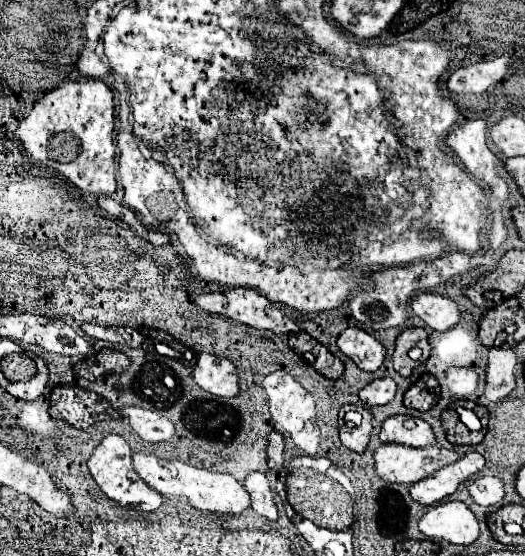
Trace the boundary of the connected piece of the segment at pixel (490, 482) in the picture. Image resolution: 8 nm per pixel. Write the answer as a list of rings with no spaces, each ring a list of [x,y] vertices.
[[[478,477],[478,479],[470,481],[468,491],[470,491],[472,499],[484,507],[500,505],[506,495],[506,489],[504,489],[504,483],[500,477]]]

